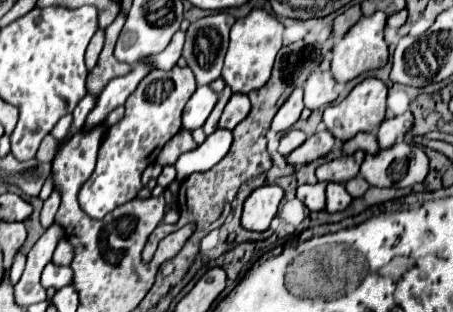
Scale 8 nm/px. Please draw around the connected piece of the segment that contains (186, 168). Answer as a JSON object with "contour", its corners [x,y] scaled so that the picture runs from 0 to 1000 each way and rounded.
{"contour":[[[481,413],[450,452],[450,465],[397,497],[397,510],[389,516],[389,548],[393,548],[389,574],[411,580],[424,554],[446,554],[468,542],[503,497],[508,471],[512,471],[512,420]]]}

